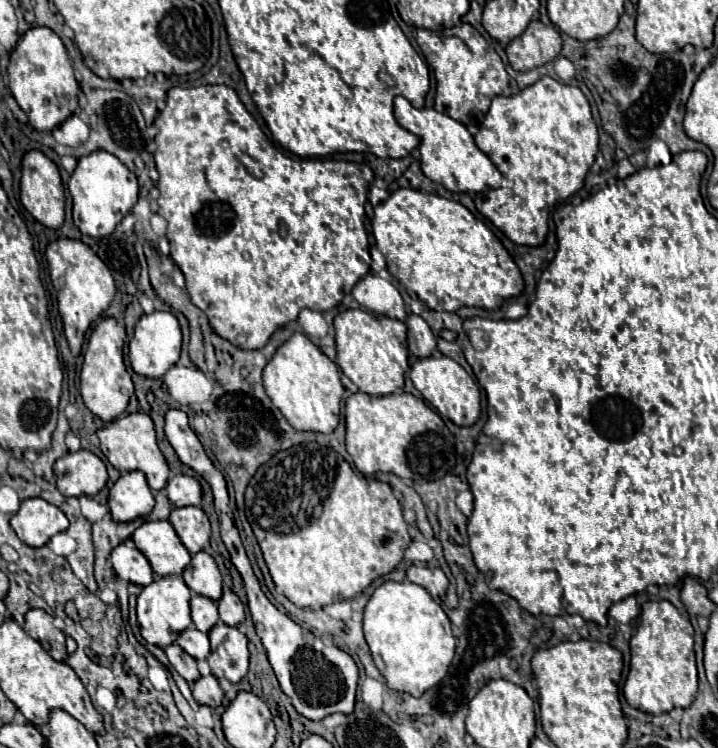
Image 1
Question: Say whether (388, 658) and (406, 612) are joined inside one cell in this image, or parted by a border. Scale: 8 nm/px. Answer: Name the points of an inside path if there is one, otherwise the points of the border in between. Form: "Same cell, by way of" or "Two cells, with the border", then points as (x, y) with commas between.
Same cell, by way of (403, 637)

